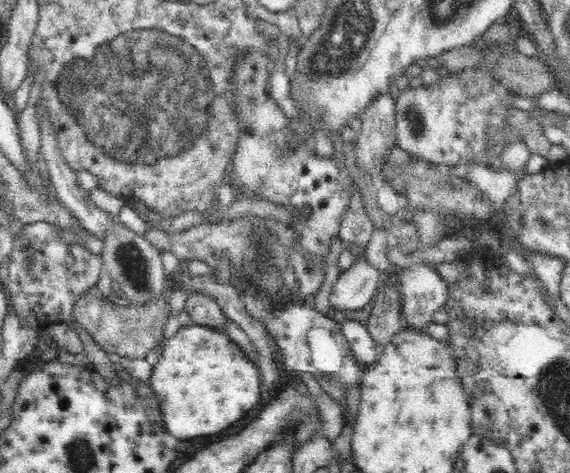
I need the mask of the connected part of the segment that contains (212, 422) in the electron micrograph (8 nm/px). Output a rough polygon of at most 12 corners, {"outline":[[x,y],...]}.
{"outline":[[181,327],[150,377],[173,440],[262,400],[258,361],[225,331]]}

